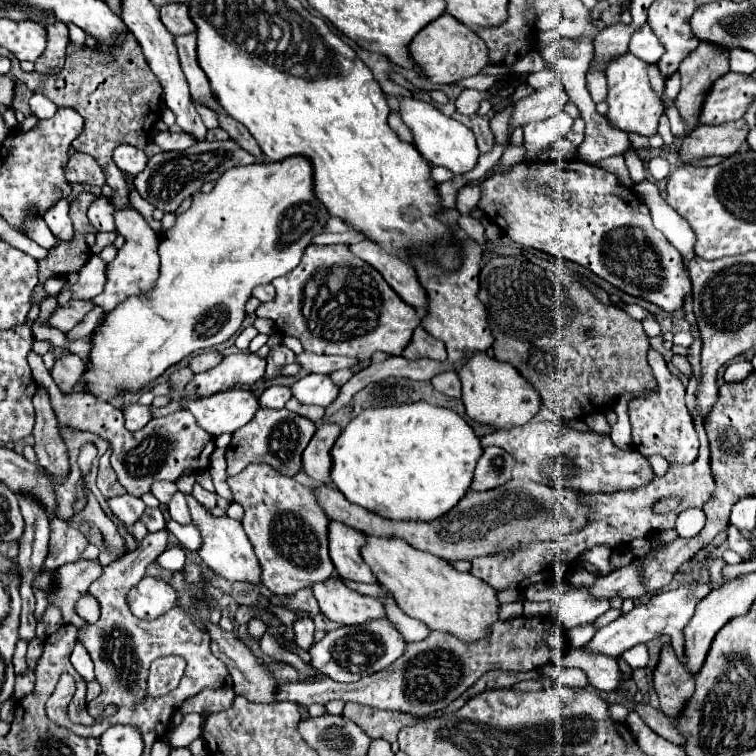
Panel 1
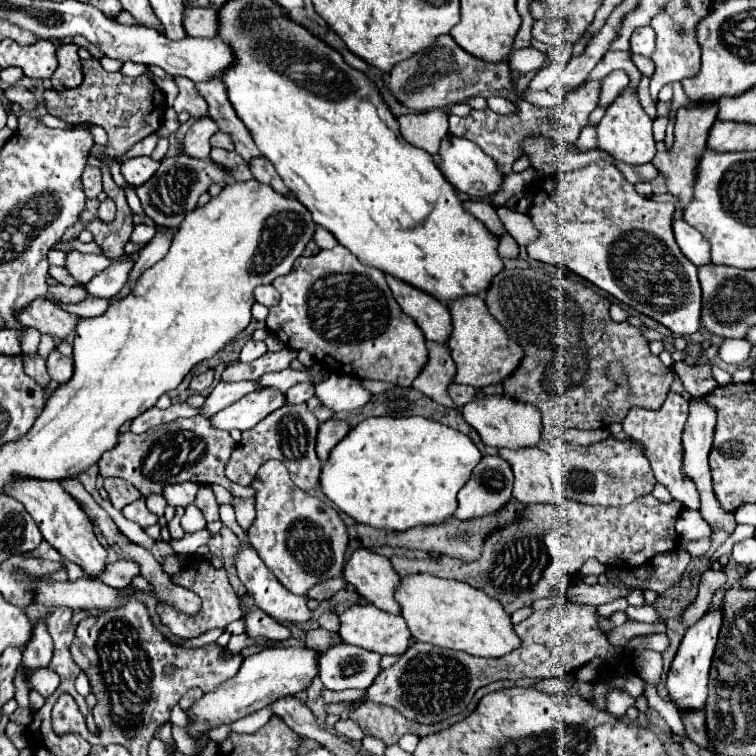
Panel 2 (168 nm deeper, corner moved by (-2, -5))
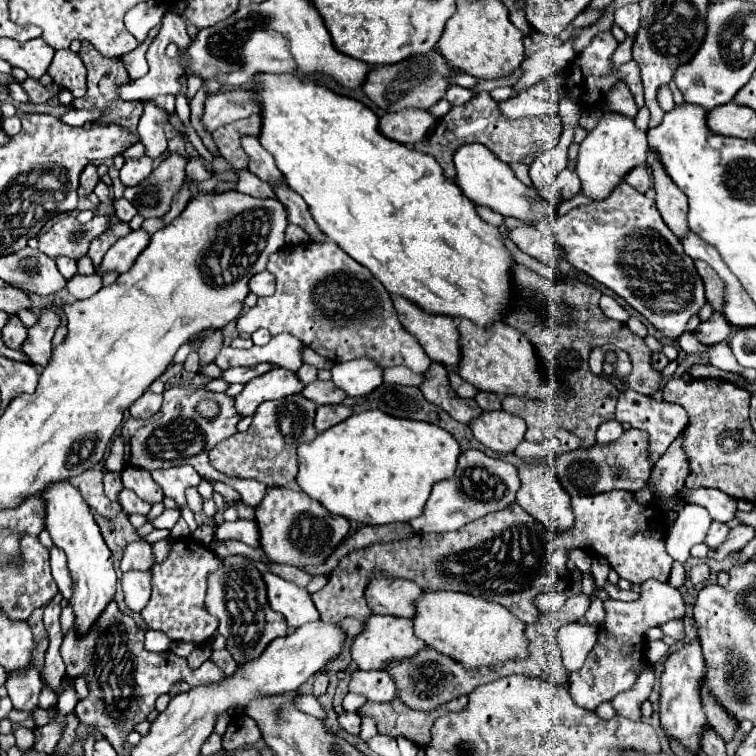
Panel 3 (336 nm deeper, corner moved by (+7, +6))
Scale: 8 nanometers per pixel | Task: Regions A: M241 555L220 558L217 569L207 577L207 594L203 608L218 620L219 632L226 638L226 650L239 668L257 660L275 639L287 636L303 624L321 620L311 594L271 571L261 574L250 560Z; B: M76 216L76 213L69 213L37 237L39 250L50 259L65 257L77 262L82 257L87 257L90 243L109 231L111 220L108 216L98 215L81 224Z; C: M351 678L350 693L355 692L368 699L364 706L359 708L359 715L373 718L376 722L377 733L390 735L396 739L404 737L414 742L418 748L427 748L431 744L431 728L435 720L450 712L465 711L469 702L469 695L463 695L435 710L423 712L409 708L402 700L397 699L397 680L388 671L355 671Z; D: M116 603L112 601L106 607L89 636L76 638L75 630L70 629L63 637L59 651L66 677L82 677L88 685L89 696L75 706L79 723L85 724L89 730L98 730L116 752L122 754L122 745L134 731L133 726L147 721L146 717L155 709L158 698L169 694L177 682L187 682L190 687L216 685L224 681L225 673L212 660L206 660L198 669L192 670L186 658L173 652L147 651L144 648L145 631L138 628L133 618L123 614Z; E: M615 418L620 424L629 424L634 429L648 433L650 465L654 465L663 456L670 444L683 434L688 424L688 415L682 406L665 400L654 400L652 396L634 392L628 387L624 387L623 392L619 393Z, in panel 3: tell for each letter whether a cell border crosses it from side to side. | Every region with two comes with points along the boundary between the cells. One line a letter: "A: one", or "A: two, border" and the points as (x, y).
A: two, border (263, 575), (267, 601), (283, 617), (288, 631)
B: one
C: two, border (396, 699), (382, 701), (368, 701)
D: one
E: one

